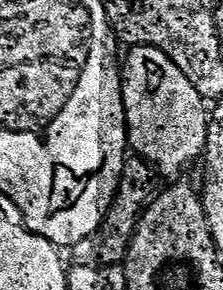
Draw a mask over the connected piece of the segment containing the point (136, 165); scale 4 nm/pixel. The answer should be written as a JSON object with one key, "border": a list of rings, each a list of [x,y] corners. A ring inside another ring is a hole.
{"border":[[[137,154],[134,155],[135,156],[130,155],[126,157],[123,167],[118,173],[117,178],[119,178],[119,184],[117,189],[115,189],[112,202],[108,206],[108,211],[106,216],[104,216],[103,223],[100,225],[99,232],[93,236],[87,236],[85,239],[82,239],[81,242],[70,247],[70,265],[93,268],[101,265],[121,264],[125,259],[139,215],[143,213],[147,203],[150,201],[152,192],[157,186],[155,185],[156,173],[152,165],[144,157]],[[119,200],[123,200],[121,206],[117,206]],[[131,200],[133,200],[133,202],[131,202]],[[131,204],[133,204],[133,206],[131,206]],[[111,214],[113,214],[113,216],[115,216],[115,214],[119,216],[119,222],[121,222],[119,226],[105,225],[109,224],[109,217],[107,216],[111,216]]]}

